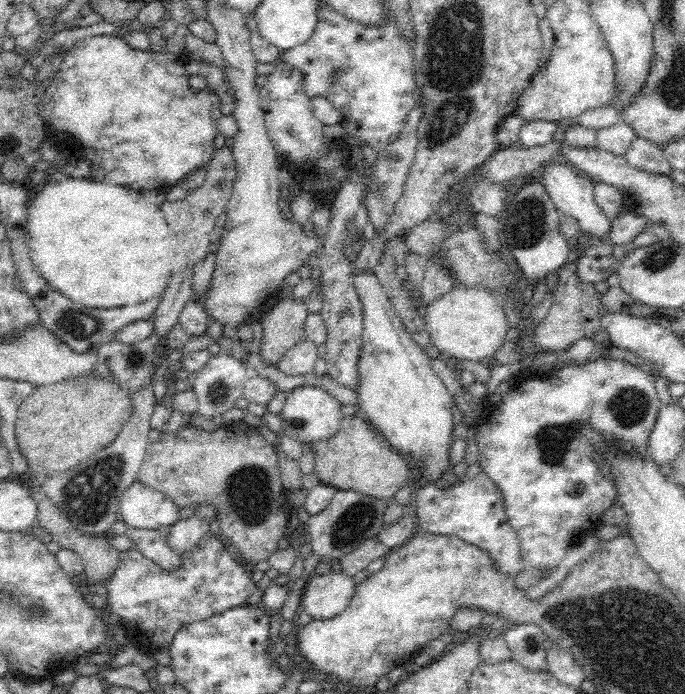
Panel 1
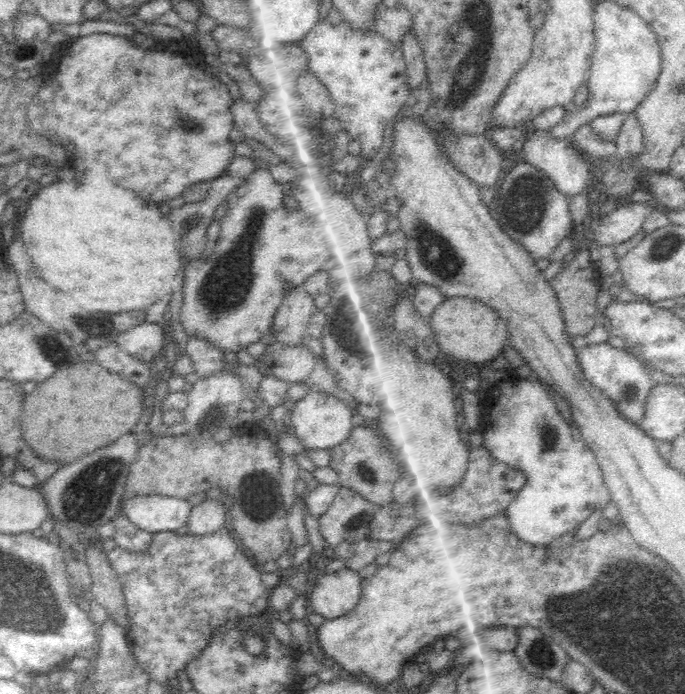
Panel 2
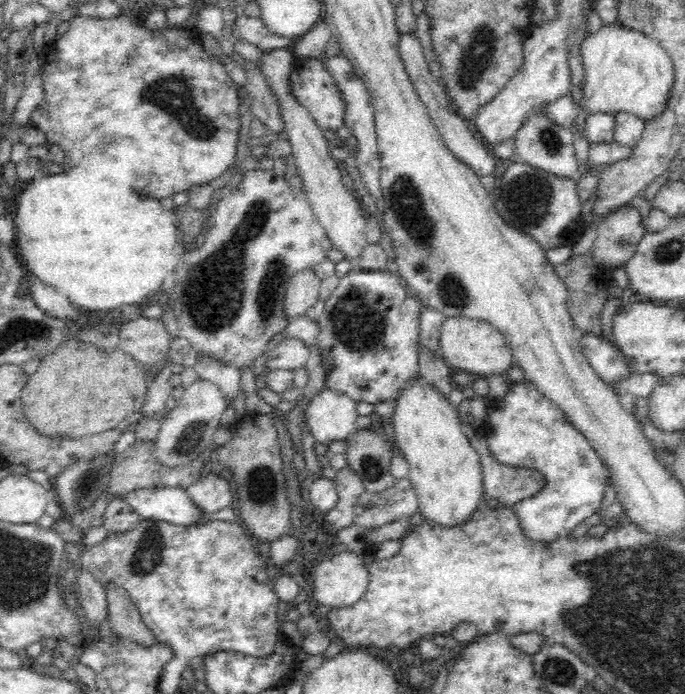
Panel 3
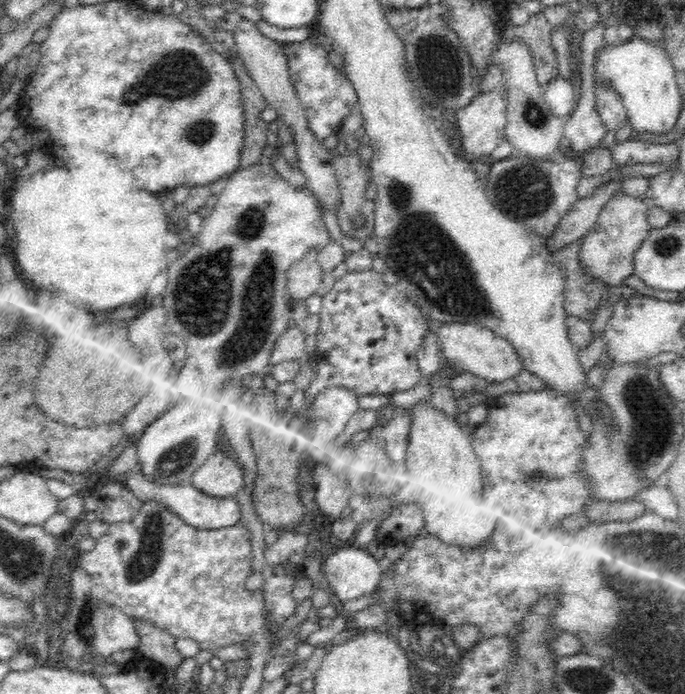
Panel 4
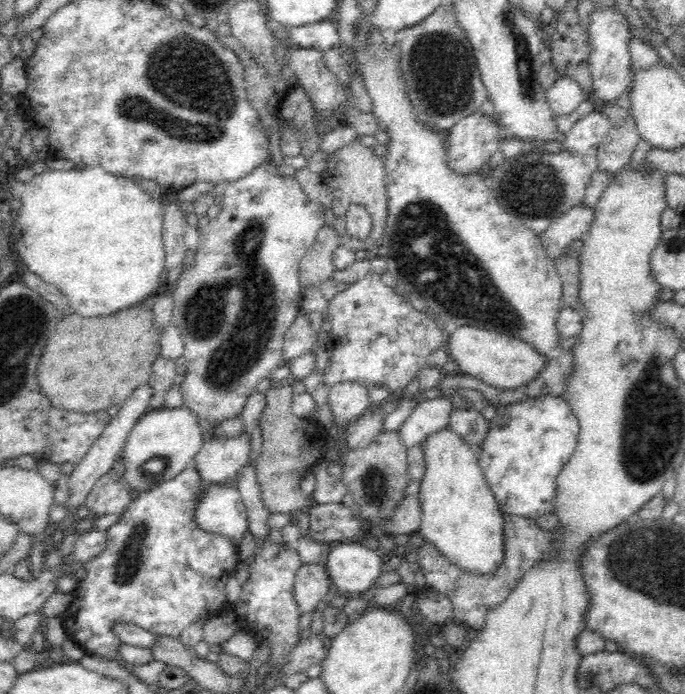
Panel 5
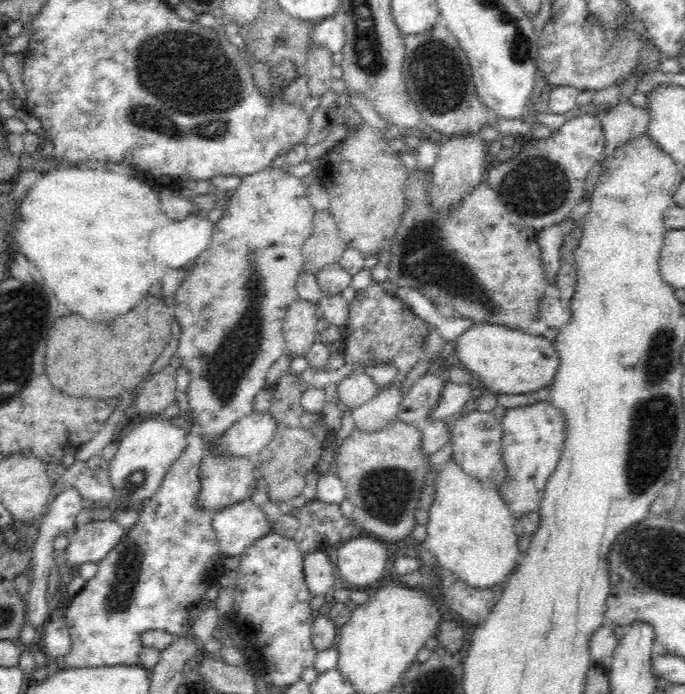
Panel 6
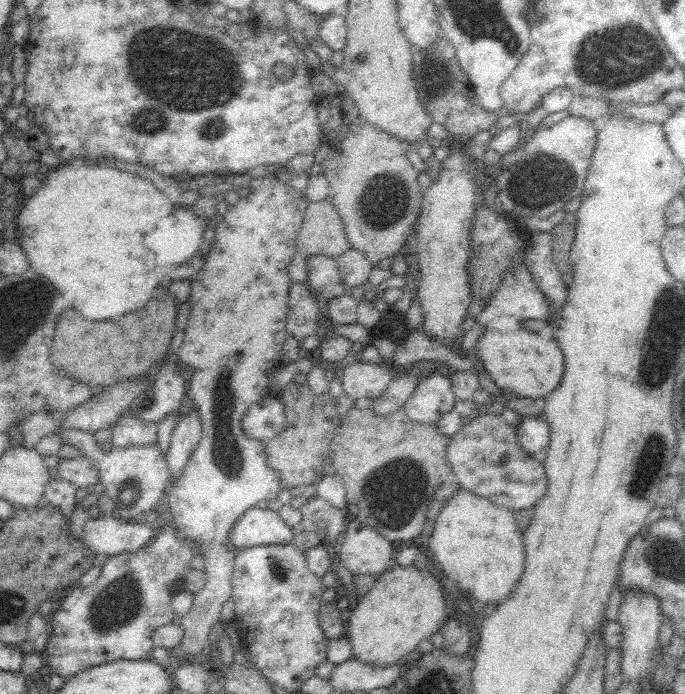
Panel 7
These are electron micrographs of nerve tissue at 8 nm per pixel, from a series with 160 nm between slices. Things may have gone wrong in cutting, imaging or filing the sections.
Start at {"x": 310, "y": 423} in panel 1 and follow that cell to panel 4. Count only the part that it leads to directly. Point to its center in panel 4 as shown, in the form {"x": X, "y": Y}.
{"x": 335, "y": 408}

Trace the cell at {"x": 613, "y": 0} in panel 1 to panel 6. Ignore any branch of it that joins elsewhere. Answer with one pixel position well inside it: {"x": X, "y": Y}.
{"x": 679, "y": 123}

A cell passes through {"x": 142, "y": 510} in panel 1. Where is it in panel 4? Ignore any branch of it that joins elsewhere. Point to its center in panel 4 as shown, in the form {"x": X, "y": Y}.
{"x": 203, "y": 512}

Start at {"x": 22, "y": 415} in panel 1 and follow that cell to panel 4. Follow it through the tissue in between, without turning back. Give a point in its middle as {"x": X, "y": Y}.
{"x": 88, "y": 381}

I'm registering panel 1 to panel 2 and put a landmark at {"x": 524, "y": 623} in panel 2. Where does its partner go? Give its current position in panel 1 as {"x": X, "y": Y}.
{"x": 526, "y": 629}

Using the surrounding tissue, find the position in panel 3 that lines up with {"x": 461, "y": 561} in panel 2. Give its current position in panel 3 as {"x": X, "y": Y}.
{"x": 466, "y": 566}

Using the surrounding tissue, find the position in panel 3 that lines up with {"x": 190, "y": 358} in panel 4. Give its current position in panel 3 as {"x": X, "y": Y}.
{"x": 195, "y": 360}

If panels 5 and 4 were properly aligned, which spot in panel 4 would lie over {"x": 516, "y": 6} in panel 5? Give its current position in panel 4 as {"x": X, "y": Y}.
{"x": 511, "y": 4}

